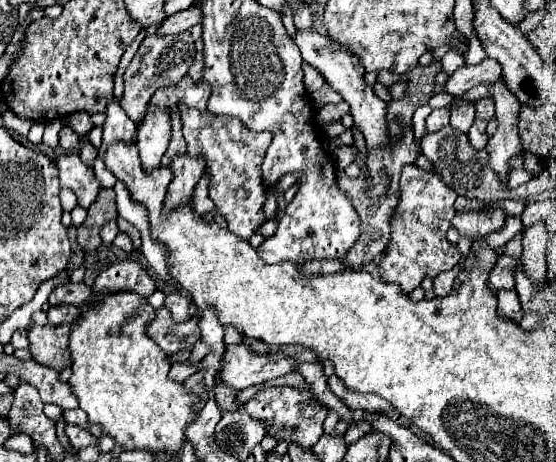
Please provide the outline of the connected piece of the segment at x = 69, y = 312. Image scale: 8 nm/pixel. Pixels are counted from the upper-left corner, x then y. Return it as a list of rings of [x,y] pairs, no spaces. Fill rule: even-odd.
[[[61,304],[61,306],[51,306],[49,312],[49,324],[51,326],[61,326],[61,324],[71,324],[77,316],[79,316],[79,308],[75,306],[67,306],[67,304]]]

